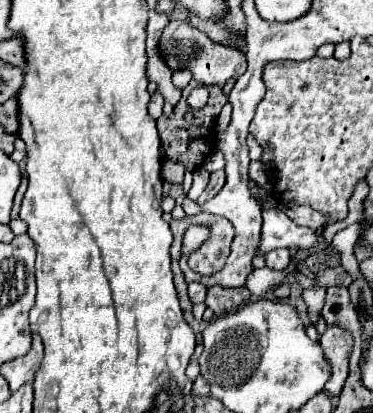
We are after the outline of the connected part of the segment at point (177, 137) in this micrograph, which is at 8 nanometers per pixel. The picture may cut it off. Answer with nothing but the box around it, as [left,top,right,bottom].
[157,79,228,185]

